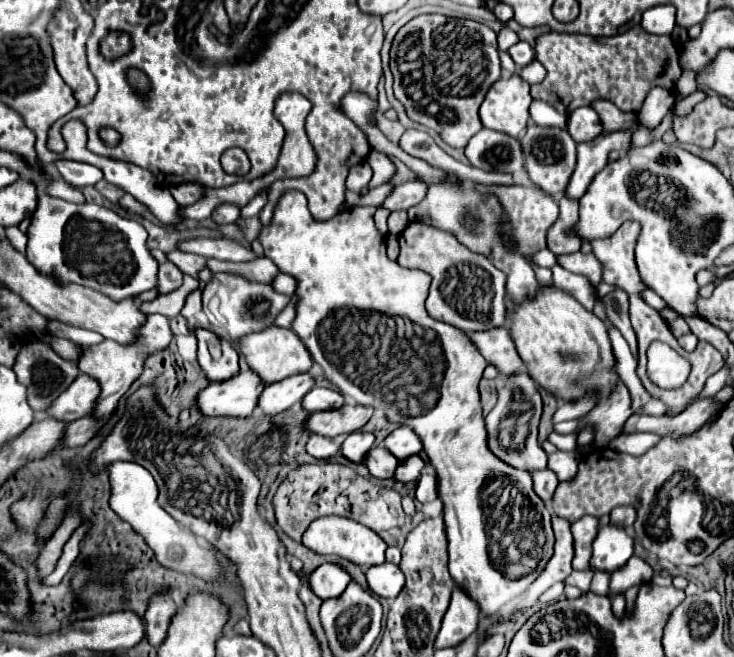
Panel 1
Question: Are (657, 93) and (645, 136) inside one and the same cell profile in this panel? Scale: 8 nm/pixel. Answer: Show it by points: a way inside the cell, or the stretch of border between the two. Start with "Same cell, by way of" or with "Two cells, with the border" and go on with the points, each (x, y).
Two cells, with the border (641, 126), (648, 129), (656, 128), (662, 122), (663, 118), (671, 108)

